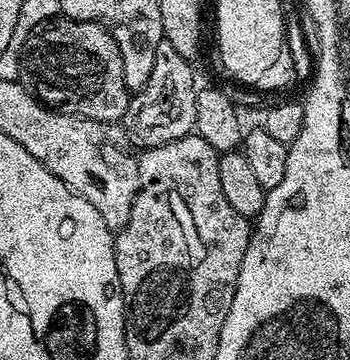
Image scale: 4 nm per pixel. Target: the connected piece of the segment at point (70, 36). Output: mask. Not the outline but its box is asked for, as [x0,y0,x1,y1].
[19,16,131,123]

